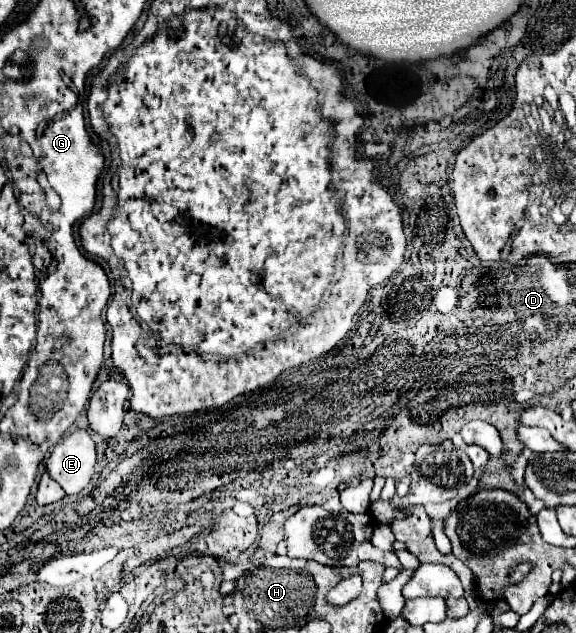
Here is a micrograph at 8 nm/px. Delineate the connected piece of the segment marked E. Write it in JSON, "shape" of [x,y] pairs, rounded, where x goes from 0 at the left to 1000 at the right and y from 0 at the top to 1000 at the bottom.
{"shape":[[[130,678],[89,709],[78,738],[89,757],[109,769],[113,782],[127,785],[155,766],[165,728],[165,700],[155,681]]]}

